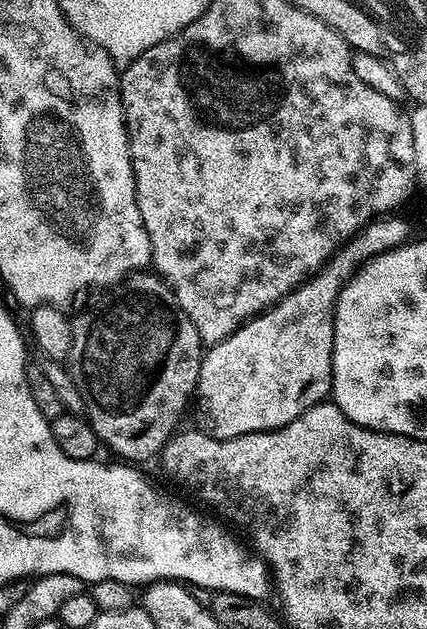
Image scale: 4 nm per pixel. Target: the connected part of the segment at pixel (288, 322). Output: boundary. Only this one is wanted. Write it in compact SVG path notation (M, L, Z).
M387 214L371 220L341 245L305 284L295 288L266 311L250 317L227 340L209 345L202 357L196 389L196 404L198 400L198 408L202 411L201 431L217 440L253 432L272 432L276 428L286 428L288 422L300 418L300 414L312 406L323 403L331 395L334 386L334 311L342 287L374 256L399 248L410 239L410 224L401 220L398 214Z

